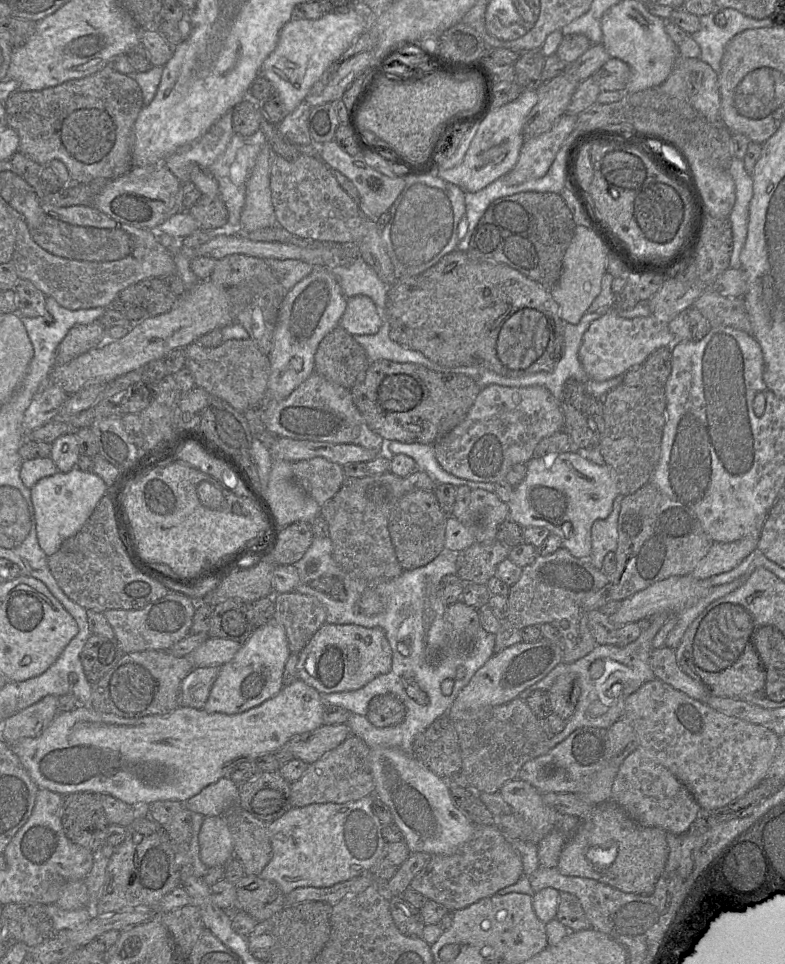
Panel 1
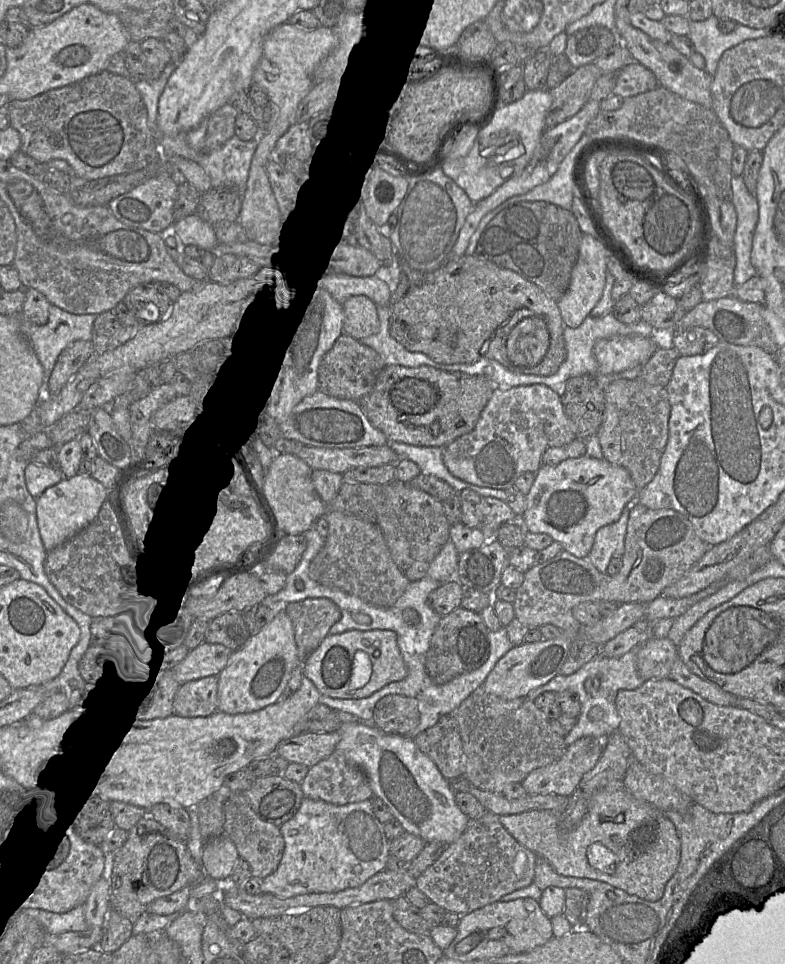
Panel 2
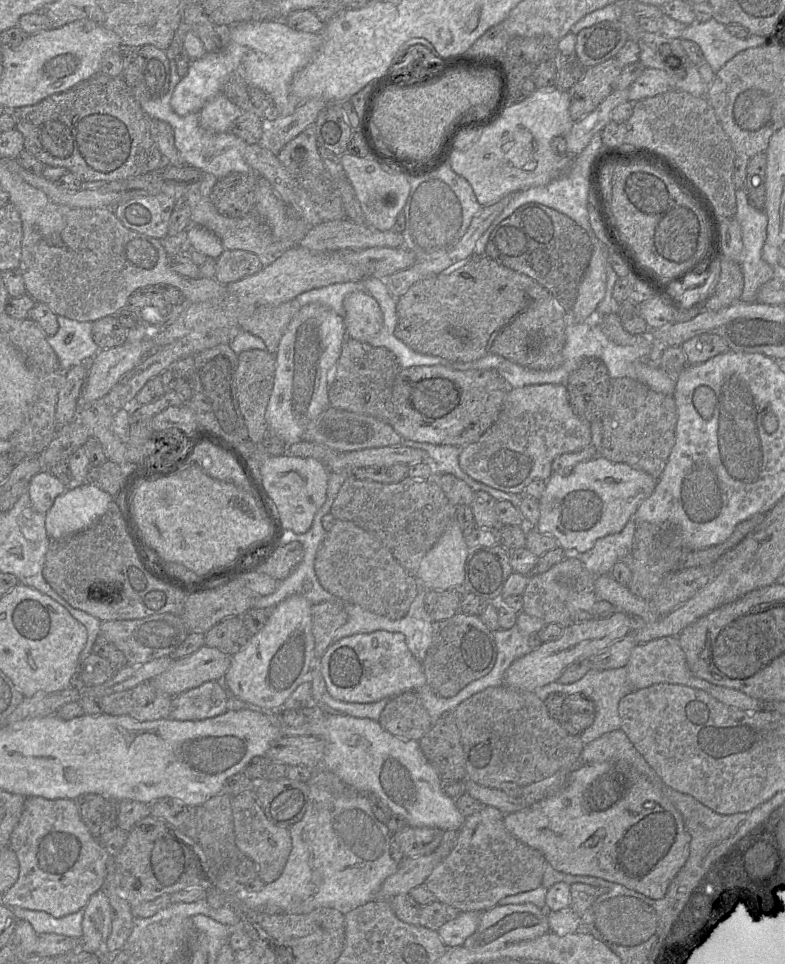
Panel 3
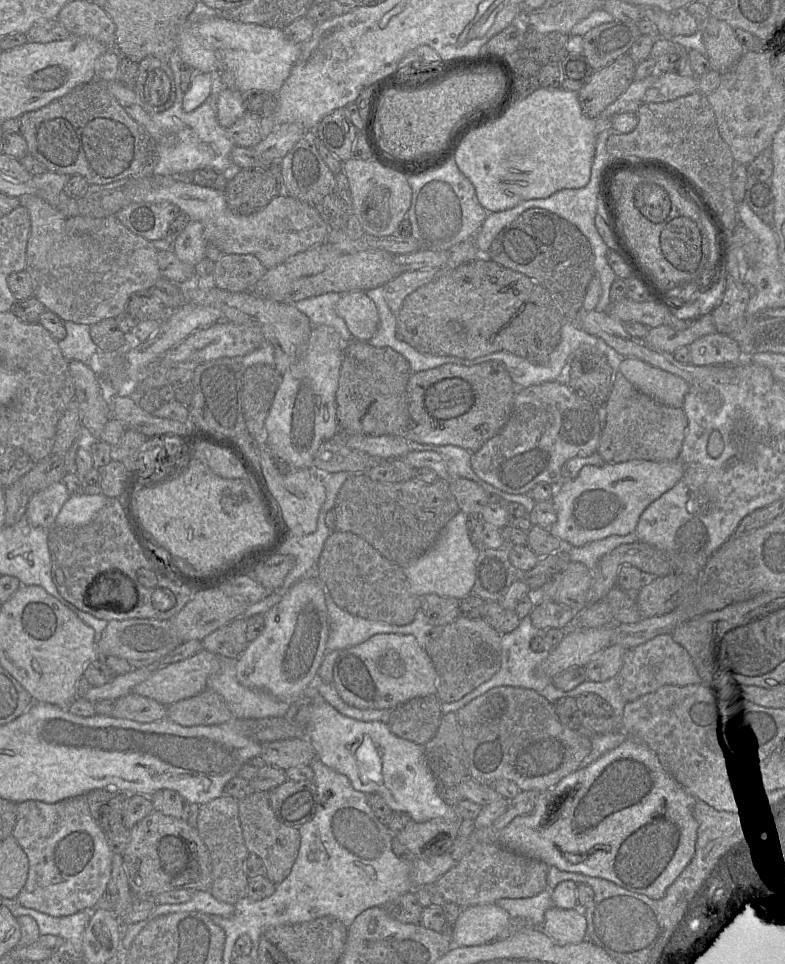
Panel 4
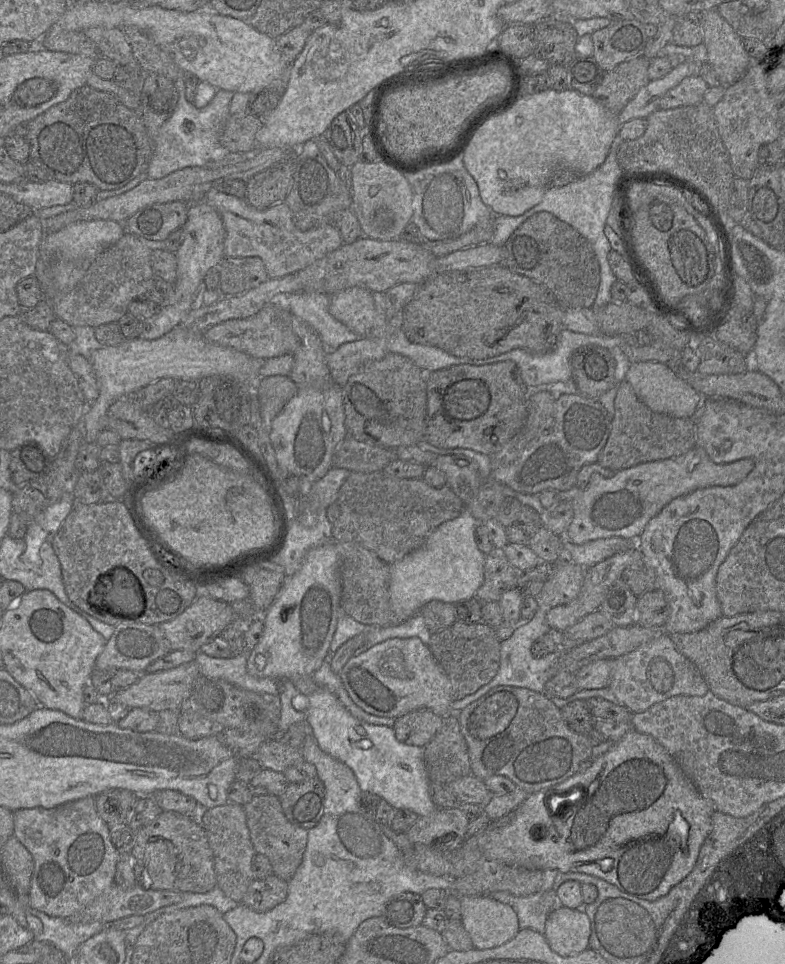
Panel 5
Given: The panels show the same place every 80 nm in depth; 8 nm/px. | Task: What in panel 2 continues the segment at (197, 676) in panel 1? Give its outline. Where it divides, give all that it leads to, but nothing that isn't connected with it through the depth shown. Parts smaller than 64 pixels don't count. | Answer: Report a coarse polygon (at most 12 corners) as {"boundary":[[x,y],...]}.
{"boundary":[[218,677],[175,685],[171,714],[218,711]]}

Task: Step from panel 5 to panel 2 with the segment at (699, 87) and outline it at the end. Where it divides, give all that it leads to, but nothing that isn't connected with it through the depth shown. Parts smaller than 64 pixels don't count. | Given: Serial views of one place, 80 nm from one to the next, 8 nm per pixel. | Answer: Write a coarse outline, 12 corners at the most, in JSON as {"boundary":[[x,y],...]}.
{"boundary":[[632,61],[615,71],[612,94],[636,96],[659,86]]}

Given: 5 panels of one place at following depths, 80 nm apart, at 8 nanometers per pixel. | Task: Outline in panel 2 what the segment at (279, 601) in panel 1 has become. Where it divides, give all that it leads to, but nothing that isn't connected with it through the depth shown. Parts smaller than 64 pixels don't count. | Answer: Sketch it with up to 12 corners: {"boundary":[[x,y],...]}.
{"boundary":[[327,598],[284,605],[300,665],[341,618]]}

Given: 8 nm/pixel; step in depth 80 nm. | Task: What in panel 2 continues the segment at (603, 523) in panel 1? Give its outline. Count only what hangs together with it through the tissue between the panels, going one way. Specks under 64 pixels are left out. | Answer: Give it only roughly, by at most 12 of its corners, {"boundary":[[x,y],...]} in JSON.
{"boundary":[[630,513],[597,530],[586,557],[607,573],[610,560],[621,558]]}

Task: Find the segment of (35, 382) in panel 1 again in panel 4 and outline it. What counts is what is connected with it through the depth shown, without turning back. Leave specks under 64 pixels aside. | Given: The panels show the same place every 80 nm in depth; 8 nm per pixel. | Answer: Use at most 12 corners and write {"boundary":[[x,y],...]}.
{"boundary":[[63,321],[58,341],[63,356],[86,365],[98,362],[100,350],[90,325]]}

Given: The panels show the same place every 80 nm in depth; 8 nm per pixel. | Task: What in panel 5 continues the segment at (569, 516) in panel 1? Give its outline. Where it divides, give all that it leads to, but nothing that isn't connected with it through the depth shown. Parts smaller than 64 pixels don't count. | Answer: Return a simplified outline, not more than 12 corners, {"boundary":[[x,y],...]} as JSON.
{"boundary":[[680,456],[562,492],[575,544],[637,540],[675,498],[736,485],[751,458]]}

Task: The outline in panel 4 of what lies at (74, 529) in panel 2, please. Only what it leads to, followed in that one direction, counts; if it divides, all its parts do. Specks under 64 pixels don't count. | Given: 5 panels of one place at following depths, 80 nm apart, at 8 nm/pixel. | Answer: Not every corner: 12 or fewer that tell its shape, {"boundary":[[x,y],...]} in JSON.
{"boundary":[[104,494],[70,495],[55,523],[84,525],[105,506]]}

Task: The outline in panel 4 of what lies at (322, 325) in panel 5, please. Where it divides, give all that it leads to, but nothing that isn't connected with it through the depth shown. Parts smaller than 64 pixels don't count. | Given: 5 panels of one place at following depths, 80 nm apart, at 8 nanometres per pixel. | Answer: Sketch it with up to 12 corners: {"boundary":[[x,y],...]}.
{"boundary":[[342,294],[298,300],[313,326],[332,327],[343,343],[353,337],[336,306]]}

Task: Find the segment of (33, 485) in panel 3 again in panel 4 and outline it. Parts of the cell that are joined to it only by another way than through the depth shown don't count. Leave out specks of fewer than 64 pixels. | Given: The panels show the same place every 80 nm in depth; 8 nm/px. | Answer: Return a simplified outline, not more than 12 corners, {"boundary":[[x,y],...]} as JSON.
{"boundary":[[62,481],[31,495],[26,519],[50,529],[70,493]]}

